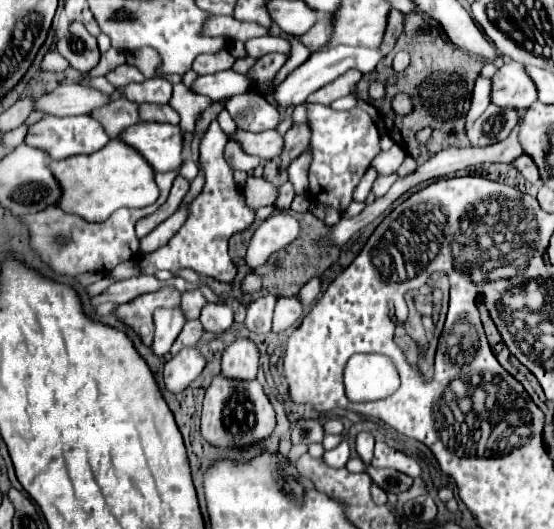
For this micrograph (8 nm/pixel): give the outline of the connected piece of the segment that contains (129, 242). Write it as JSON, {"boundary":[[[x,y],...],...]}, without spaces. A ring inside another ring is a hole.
{"boundary":[[[155,173],[155,181],[161,189],[159,199],[143,209],[119,209],[103,223],[87,223],[79,215],[71,215],[61,211],[59,207],[49,207],[41,213],[33,213],[29,217],[21,217],[23,223],[27,223],[31,233],[31,247],[39,253],[39,257],[51,265],[55,273],[61,275],[81,275],[87,271],[113,271],[119,263],[125,263],[129,259],[129,251],[133,257],[143,257],[139,247],[139,237],[135,235],[135,223],[141,217],[151,215],[159,205],[165,203],[171,183],[177,173]]]}

